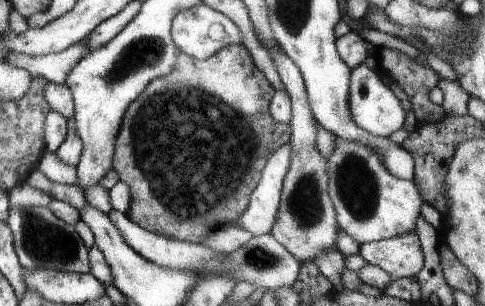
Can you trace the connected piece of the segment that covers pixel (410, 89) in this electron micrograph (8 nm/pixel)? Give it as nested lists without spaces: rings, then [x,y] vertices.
[[[379,48],[380,69],[390,73],[394,80],[407,92],[417,123],[436,123],[445,117],[444,107],[432,103],[430,91],[438,85],[440,77],[430,66],[424,67],[400,51]]]

